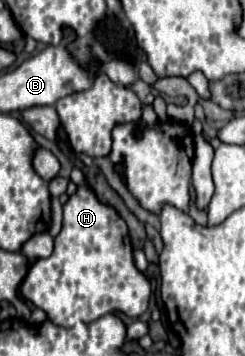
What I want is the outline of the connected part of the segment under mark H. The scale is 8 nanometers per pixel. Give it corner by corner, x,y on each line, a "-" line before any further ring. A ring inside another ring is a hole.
80,186
64,204
64,226
54,240
52,256
30,266
22,282
22,296
42,308
48,320
58,326
74,326
78,320
92,322
114,310
140,318
148,308
150,294
150,282
132,258
126,222
112,206
102,204
88,186

